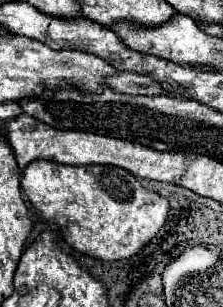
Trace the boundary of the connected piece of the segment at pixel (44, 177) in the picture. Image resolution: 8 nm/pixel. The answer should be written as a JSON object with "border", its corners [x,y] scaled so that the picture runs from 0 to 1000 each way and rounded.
{"border":[[[175,518],[112,544],[94,616],[175,707],[256,739],[309,805],[462,850],[570,844],[623,824],[704,765],[758,694],[740,642],[632,609],[578,557],[489,537],[274,537]]]}

